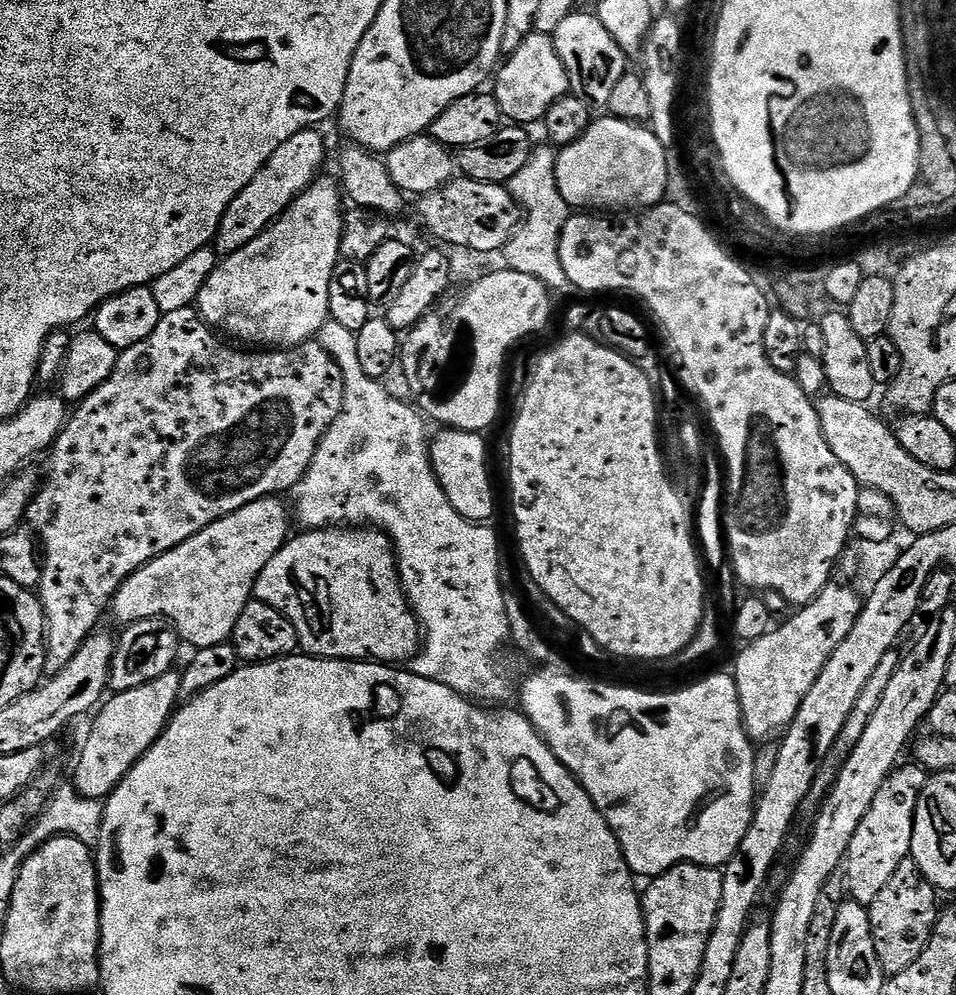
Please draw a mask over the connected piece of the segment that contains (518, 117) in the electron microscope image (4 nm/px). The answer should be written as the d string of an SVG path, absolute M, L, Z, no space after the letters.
M537 31L530 33L526 42L495 69L495 80L494 95L501 117L516 126L539 125L550 106L554 106L558 98L569 95L566 66L562 66L562 58L558 58L552 37Z

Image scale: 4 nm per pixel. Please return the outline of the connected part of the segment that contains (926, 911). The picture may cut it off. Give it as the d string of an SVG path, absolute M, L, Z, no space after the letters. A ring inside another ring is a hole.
M907 858L897 866L872 904L867 905L874 950L885 977L891 978L906 970L906 966L910 966L910 962L918 958L926 942L930 942L938 919L936 896L938 897L938 889L925 878L915 860Z

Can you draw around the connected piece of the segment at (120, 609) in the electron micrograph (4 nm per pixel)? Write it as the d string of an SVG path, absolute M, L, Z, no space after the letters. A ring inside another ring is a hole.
M264 496L242 506L242 510L223 516L218 522L206 526L206 530L194 534L194 538L181 539L177 548L176 545L169 547L166 554L142 566L116 591L116 597L110 605L110 616L113 616L120 626L153 618L167 620L176 629L181 641L185 645L192 644L193 649L229 643L238 622L238 614L242 614L249 600L253 599L258 578L262 570L266 570L266 562L270 562L270 558L274 558L274 554L278 554L280 547L289 539L290 512L289 509L288 512L284 509L280 500L283 499Z

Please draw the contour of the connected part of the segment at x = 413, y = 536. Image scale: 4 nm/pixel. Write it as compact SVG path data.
M331 318L322 326L318 342L326 350L326 354L330 354L330 358L334 358L338 362L338 370L342 370L342 382L344 383L344 401L342 402L342 410L338 414L338 418L330 426L330 430L326 430L326 434L320 439L318 450L314 454L314 458L310 462L310 466L306 470L306 474L296 484L294 489L294 497L296 496L296 512L294 508L294 516L300 519L300 528L311 530L313 528L330 528L333 526L371 526L379 528L381 532L385 532L392 539L392 547L396 550L396 559L400 570L400 585L404 588L404 593L408 595L408 604L415 612L417 620L420 622L422 632L422 647L410 661L410 671L418 674L422 678L430 678L434 682L442 682L442 686L450 686L450 690L454 690L459 696L467 696L476 702L487 702L492 706L500 706L508 699L513 699L514 684L512 688L512 680L508 677L508 668L504 665L504 656L500 652L496 652L505 643L509 643L509 627L507 620L506 608L506 590L500 585L500 540L496 537L496 532L484 522L473 522L462 518L462 514L458 514L458 510L454 510L454 506L450 506L450 498L446 498L446 494L442 490L442 486L438 482L438 478L432 469L432 453L430 451L430 432L428 436L429 425L426 423L425 417L411 403L408 404L404 400L399 400L396 396L391 396L383 387L381 381L370 378L370 374L362 371L361 364L358 363L358 342L356 341L356 333L346 330L346 326L341 326L339 322L334 322Z

